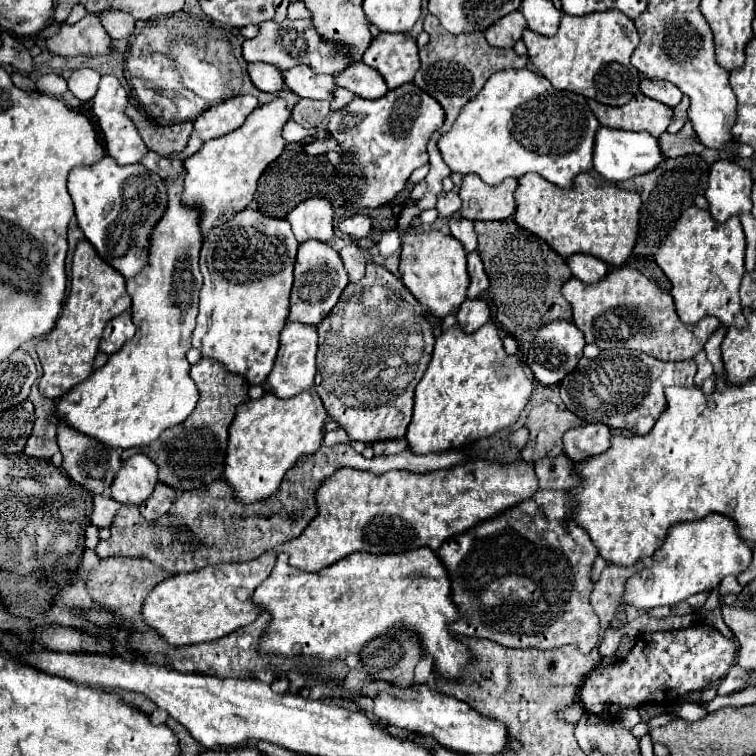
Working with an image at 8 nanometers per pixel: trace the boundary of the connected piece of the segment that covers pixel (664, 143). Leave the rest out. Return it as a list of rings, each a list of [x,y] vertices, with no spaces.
[[[687,122],[677,134],[667,134],[665,132],[659,138],[659,146],[661,146],[661,154],[665,158],[677,158],[677,156],[683,156],[683,154],[705,150],[705,146],[697,140],[691,122]]]

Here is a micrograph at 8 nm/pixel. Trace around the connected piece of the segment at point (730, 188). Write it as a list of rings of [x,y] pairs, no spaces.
[[[717,160],[709,172],[705,198],[715,222],[751,212],[751,174],[731,160]]]

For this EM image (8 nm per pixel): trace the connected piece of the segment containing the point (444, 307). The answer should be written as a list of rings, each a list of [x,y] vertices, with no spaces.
[[[397,228],[401,238],[401,278],[411,294],[429,308],[437,318],[455,312],[467,298],[469,274],[465,270],[465,250],[459,240],[443,232],[413,232],[411,228]]]

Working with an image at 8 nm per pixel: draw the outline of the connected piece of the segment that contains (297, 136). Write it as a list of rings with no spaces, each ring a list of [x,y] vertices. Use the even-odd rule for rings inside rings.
[[[289,120],[285,124],[285,130],[283,130],[283,138],[287,142],[301,142],[305,138],[317,138],[317,140],[327,140],[329,134],[325,134],[325,130],[321,126],[317,128],[303,128],[299,126],[295,120]]]

